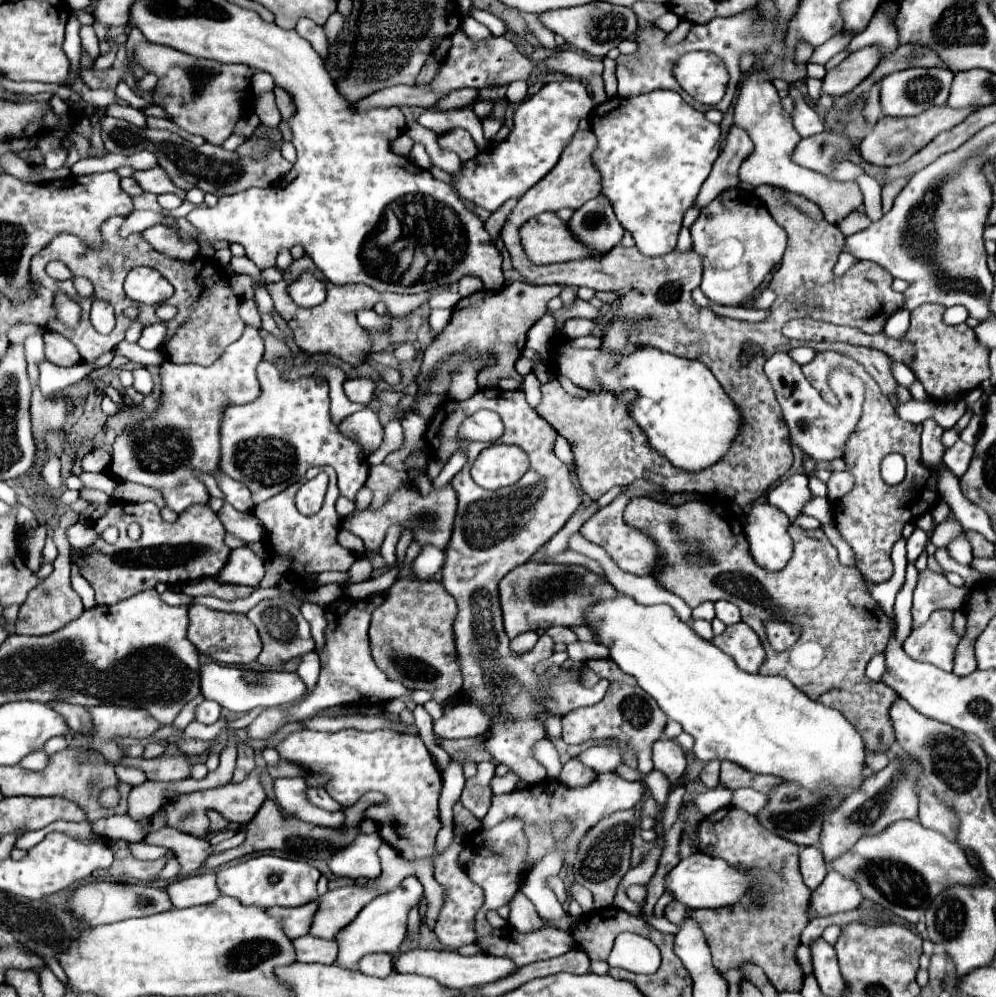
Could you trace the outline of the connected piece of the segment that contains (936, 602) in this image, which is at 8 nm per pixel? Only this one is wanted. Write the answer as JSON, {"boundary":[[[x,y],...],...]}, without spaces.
{"boundary":[[[925,570],[919,574],[919,582],[913,594],[913,628],[923,626],[931,612],[937,608],[951,608],[959,610],[963,602],[969,600],[969,588],[955,588],[947,582],[943,574],[935,574],[931,570]]]}

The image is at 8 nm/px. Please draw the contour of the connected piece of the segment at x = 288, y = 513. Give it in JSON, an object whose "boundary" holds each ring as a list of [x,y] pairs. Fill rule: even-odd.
{"boundary":[[[325,466],[325,468],[311,468],[311,470],[307,472],[307,476],[303,478],[303,482],[295,482],[295,484],[291,484],[291,486],[285,488],[281,494],[277,494],[277,496],[273,496],[273,498],[261,502],[261,504],[255,508],[257,518],[259,518],[261,522],[265,522],[265,530],[267,530],[267,538],[269,538],[269,548],[271,548],[275,554],[279,554],[279,556],[289,556],[289,558],[293,560],[293,566],[295,566],[295,568],[301,566],[301,568],[307,572],[307,576],[311,576],[311,574],[319,574],[319,572],[329,572],[329,570],[347,572],[347,570],[351,568],[351,564],[355,562],[355,554],[353,554],[351,550],[339,546],[339,542],[337,542],[337,532],[339,532],[339,528],[341,528],[341,516],[335,512],[335,502],[337,502],[337,498],[339,498],[339,488],[337,488],[337,476],[335,476],[335,470],[329,468],[329,466]],[[315,470],[323,470],[323,472],[329,474],[329,490],[327,490],[327,496],[325,496],[323,508],[321,508],[317,514],[313,514],[313,516],[303,516],[303,514],[295,508],[295,494],[297,494],[299,486],[301,486],[305,480],[311,478],[311,474],[313,474],[313,476],[317,474]]]}

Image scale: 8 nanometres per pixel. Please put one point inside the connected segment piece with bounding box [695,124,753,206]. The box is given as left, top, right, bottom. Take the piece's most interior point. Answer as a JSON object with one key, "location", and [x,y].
{"location":[723,176]}

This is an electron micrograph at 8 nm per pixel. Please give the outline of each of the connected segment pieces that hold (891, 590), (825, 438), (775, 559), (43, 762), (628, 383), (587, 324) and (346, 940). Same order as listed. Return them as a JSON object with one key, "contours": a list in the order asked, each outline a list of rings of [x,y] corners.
{"contours":[[[[899,540],[899,542],[895,544],[893,562],[895,562],[895,574],[893,574],[891,580],[881,582],[881,584],[875,584],[875,582],[869,582],[869,580],[863,578],[863,582],[865,582],[865,588],[867,588],[867,592],[871,594],[871,598],[873,598],[873,600],[885,610],[885,614],[895,622],[893,602],[895,602],[897,592],[901,590],[901,586],[903,586],[903,582],[905,582],[905,566],[907,566],[905,540]]],[[[775,352],[767,360],[765,374],[769,376],[769,380],[775,388],[777,400],[783,410],[783,418],[785,418],[789,432],[791,432],[791,442],[795,442],[813,460],[829,462],[833,458],[841,458],[843,446],[845,446],[849,434],[855,430],[857,420],[861,416],[861,406],[857,406],[857,410],[853,410],[851,400],[841,402],[839,406],[827,404],[821,398],[821,394],[809,384],[809,380],[803,378],[801,366],[795,360],[791,360],[791,356],[785,352]]],[[[753,502],[747,514],[745,534],[755,562],[767,570],[781,570],[791,554],[793,542],[787,534],[789,518],[769,502]]],[[[37,752],[37,754],[29,754],[29,758],[25,758],[25,762],[21,762],[23,768],[27,770],[43,770],[49,762],[49,756],[45,752]]],[[[565,338],[555,340],[553,358],[557,372],[579,388],[611,390],[615,394],[635,388],[639,398],[633,402],[633,418],[649,436],[649,444],[673,466],[683,470],[709,468],[725,456],[729,442],[739,434],[739,410],[735,410],[733,400],[703,362],[665,354],[649,346],[627,356],[601,354],[601,350],[575,350]]],[[[573,318],[565,324],[565,334],[569,338],[579,338],[579,336],[587,336],[591,334],[595,328],[593,320],[583,320],[583,318]]],[[[407,876],[395,890],[377,896],[373,902],[369,902],[361,912],[359,918],[355,918],[345,930],[337,934],[337,944],[341,946],[337,962],[345,968],[355,968],[361,956],[371,952],[391,952],[397,954],[401,942],[407,934],[407,916],[411,908],[419,908],[423,898],[423,886],[417,880],[417,876]]]]}

